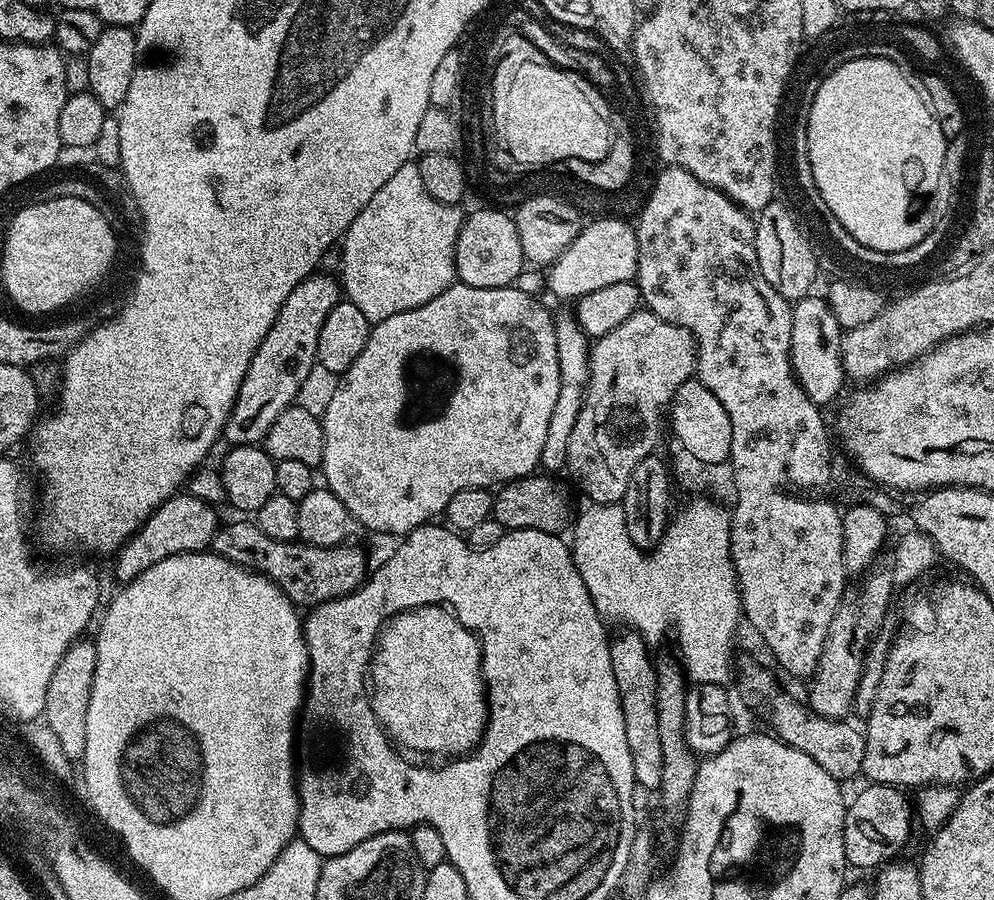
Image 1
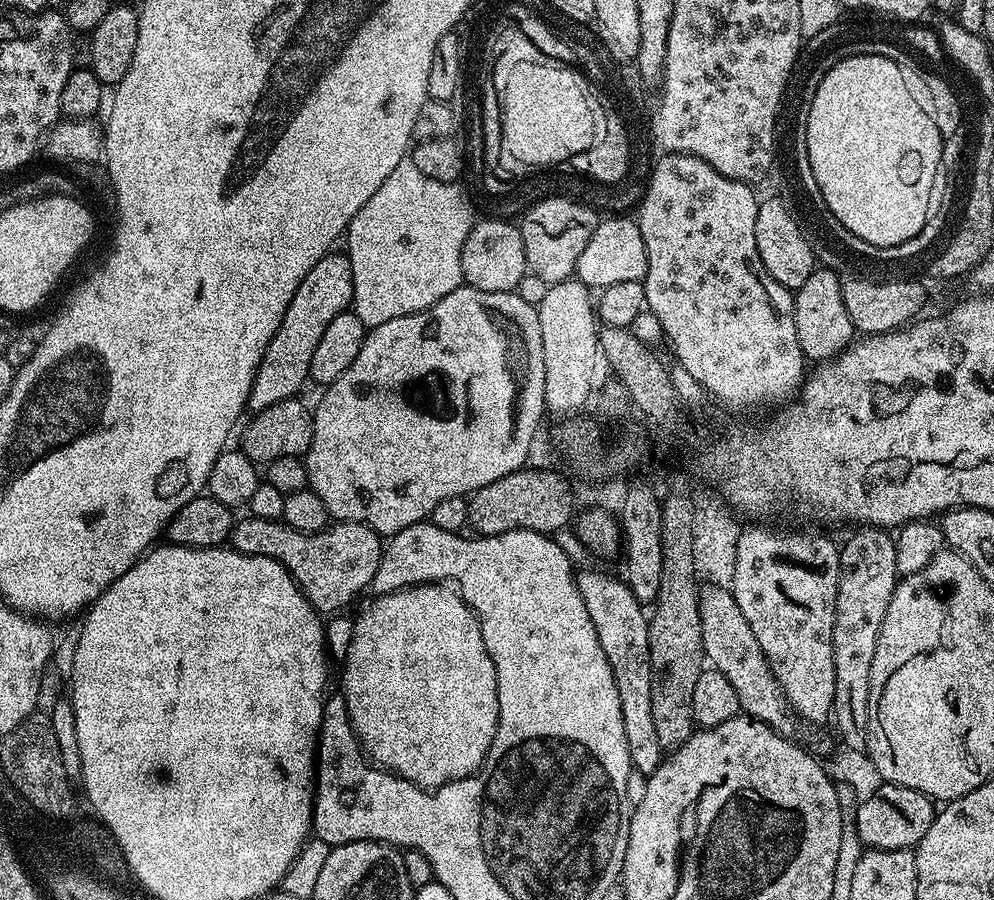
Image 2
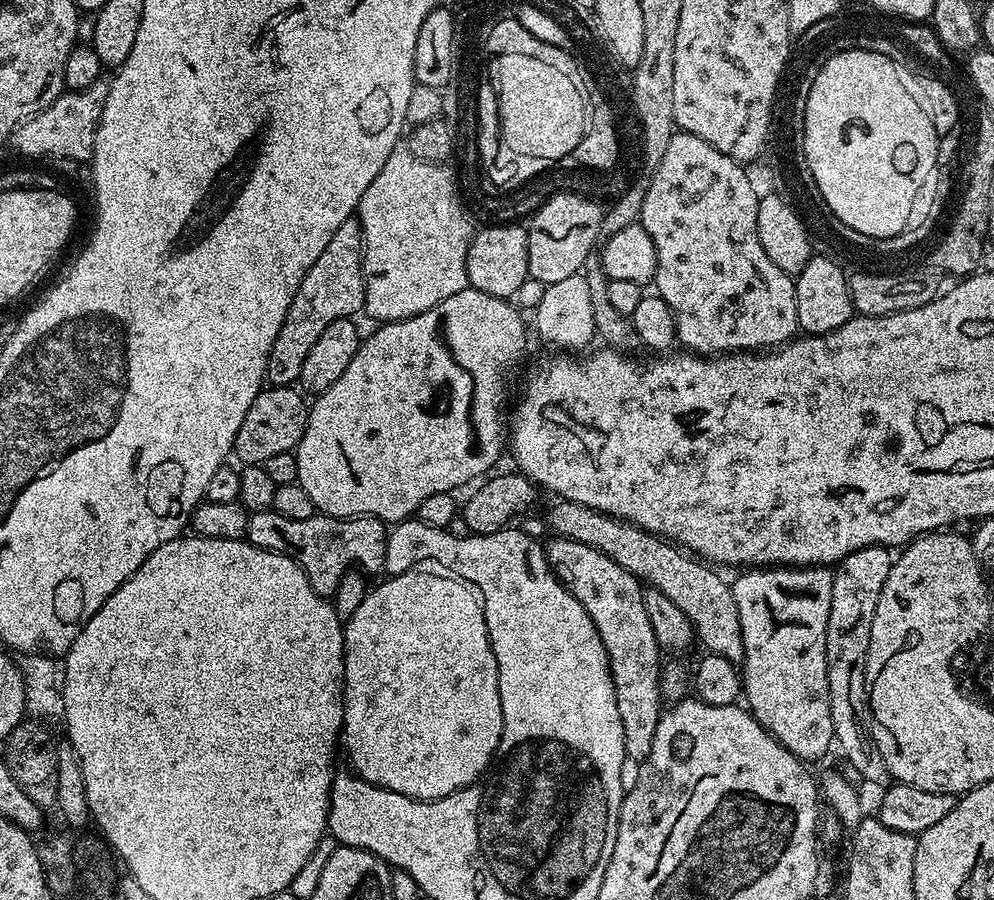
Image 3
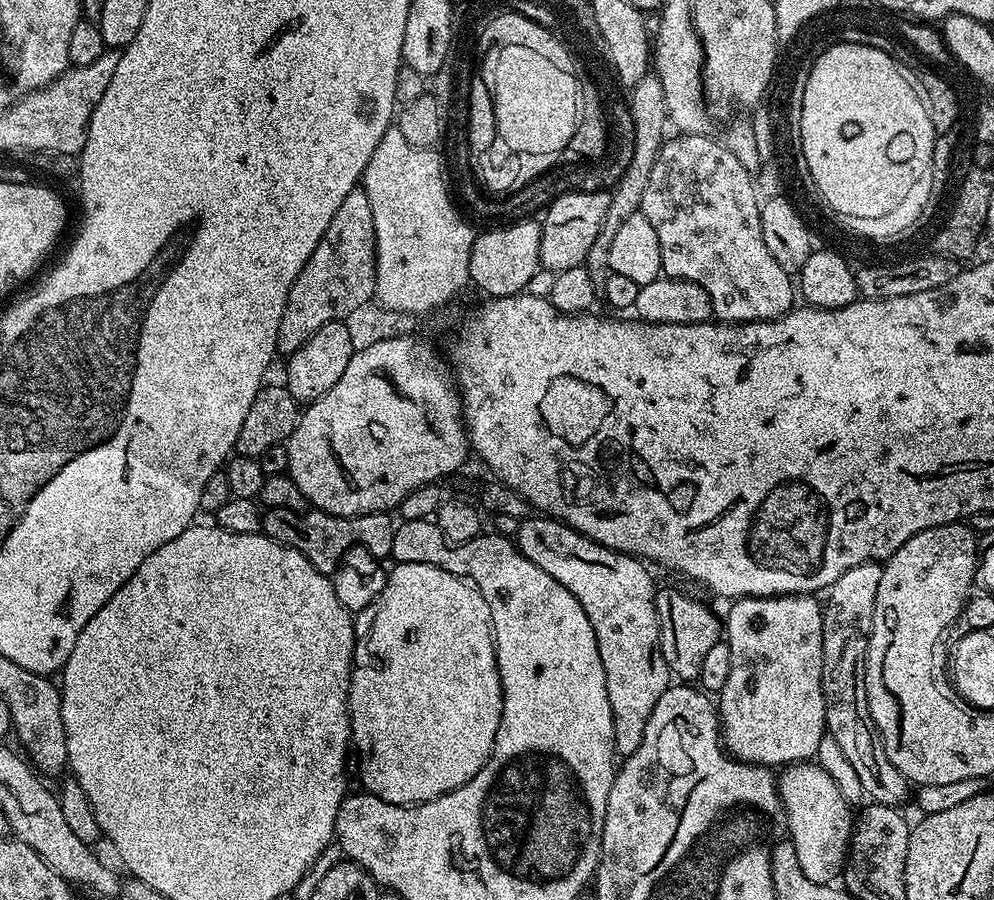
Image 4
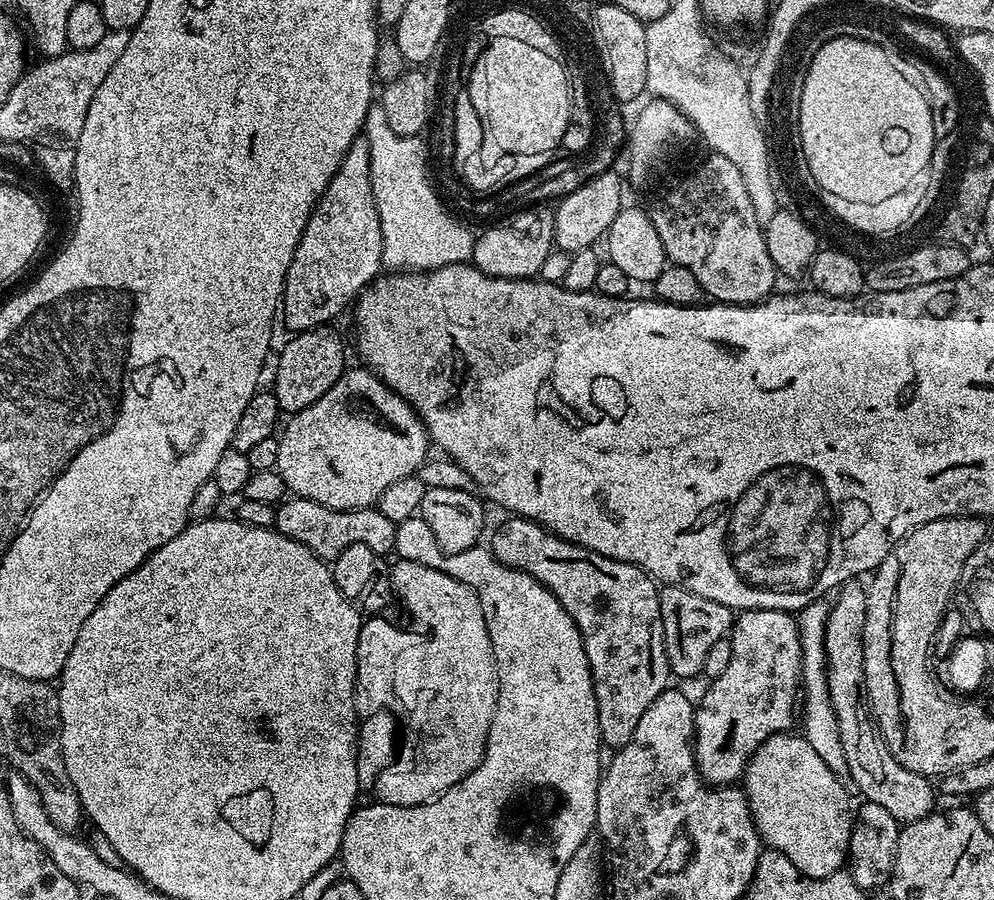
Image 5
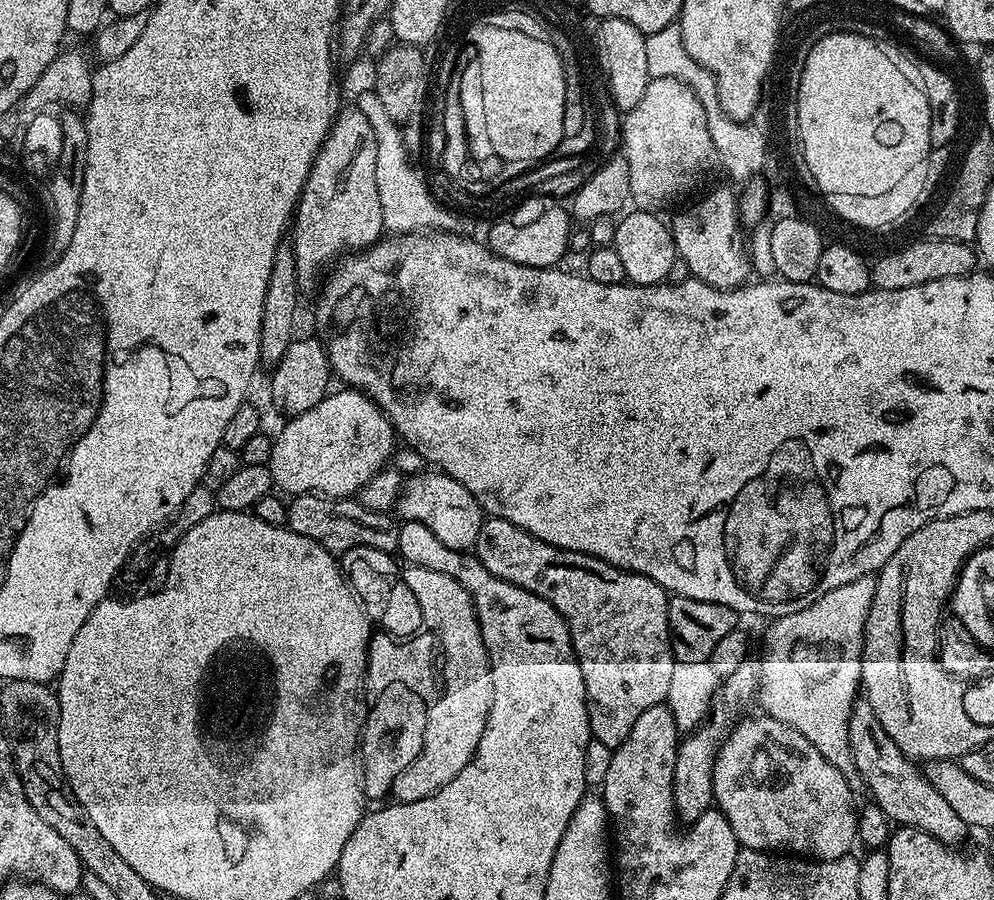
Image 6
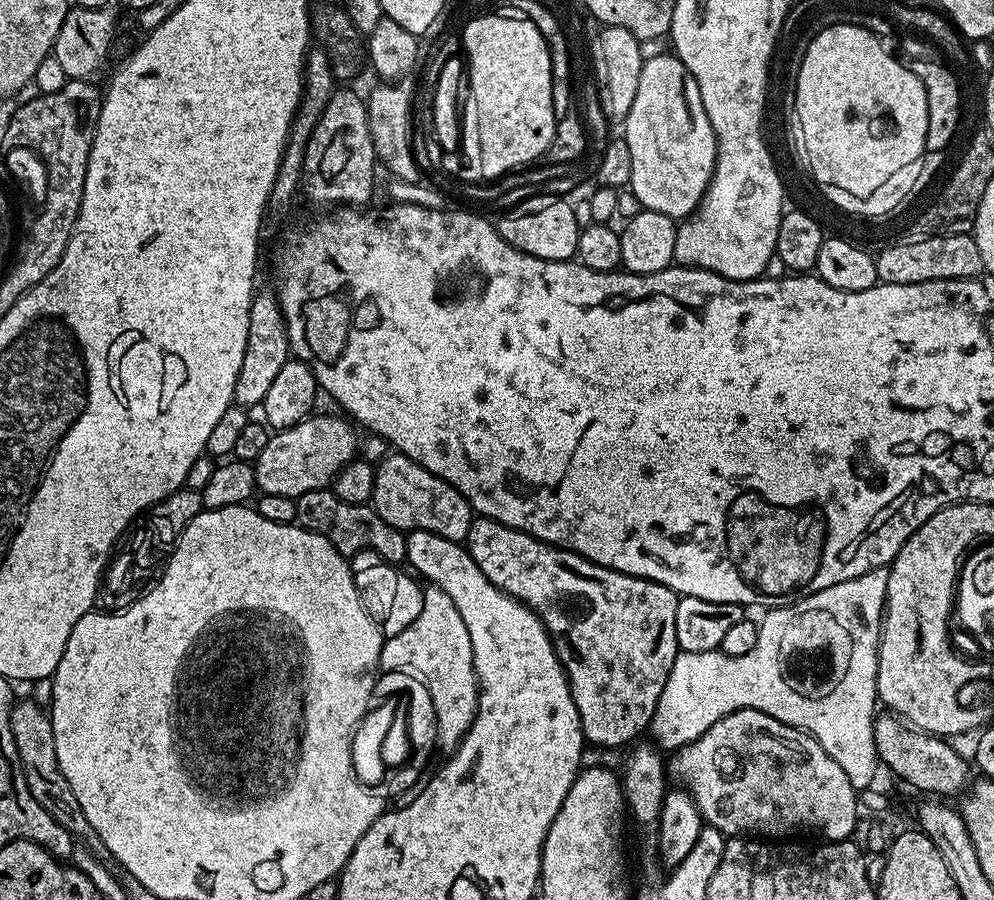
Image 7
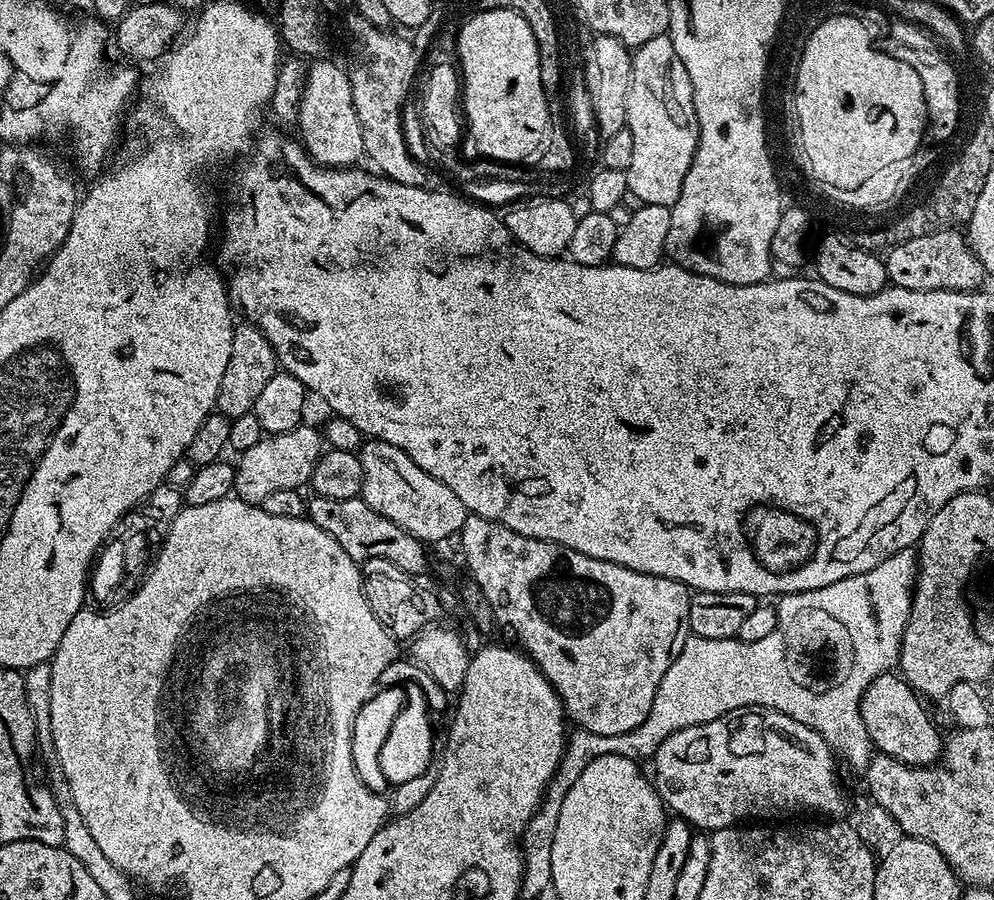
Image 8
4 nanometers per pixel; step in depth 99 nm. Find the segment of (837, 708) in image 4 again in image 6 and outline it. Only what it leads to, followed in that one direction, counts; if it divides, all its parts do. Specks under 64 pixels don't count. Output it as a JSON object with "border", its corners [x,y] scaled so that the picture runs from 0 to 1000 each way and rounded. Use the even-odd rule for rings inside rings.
{"border":[[[872,776],[862,777],[857,783],[853,792],[853,814],[859,851],[869,867],[872,883],[892,904],[894,912],[901,918],[928,922],[949,938],[966,940],[976,928],[974,916],[968,913],[956,897],[956,891],[936,873],[929,857],[907,833],[903,833],[899,820],[887,811],[887,802],[883,802],[883,793],[879,793],[879,784],[875,784]]]}

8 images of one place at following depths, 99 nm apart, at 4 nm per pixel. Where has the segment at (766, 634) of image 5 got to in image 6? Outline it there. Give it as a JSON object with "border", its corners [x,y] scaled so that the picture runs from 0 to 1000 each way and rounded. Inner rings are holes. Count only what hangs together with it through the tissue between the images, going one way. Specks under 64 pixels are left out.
{"border":[[[757,731],[748,733],[746,740],[742,740],[742,744],[738,744],[738,749],[727,752],[708,803],[703,809],[691,814],[683,823],[678,847],[676,877],[678,878],[678,896],[681,908],[689,917],[698,914],[707,902],[713,901],[717,897],[716,859],[720,857],[721,843],[734,814],[741,808],[745,797],[749,794],[748,786],[756,780],[757,772],[759,772],[759,778],[765,764],[765,742],[762,734],[760,738],[759,733]]]}

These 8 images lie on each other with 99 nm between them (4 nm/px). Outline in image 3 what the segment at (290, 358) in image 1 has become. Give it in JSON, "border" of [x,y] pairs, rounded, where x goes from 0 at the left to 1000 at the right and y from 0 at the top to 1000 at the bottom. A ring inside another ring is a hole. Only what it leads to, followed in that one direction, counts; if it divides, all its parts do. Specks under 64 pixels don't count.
{"border":[[[355,242],[340,251],[336,264],[332,264],[328,278],[324,278],[324,287],[320,287],[304,309],[300,327],[296,327],[296,336],[292,336],[292,344],[284,358],[284,367],[280,367],[280,376],[276,376],[276,384],[272,384],[269,426],[297,428],[304,416],[304,402],[308,402],[308,393],[312,393],[316,380],[324,376],[324,367],[328,367],[332,358],[357,352],[357,347],[361,348],[365,341],[366,262],[362,258],[361,243]]]}

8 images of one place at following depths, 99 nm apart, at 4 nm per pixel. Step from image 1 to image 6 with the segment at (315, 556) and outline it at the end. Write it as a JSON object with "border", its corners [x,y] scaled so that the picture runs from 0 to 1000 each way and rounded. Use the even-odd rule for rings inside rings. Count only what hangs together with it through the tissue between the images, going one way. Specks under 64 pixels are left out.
{"border":[[[303,547],[289,557],[290,580],[288,586],[296,593],[304,593],[320,607],[335,616],[352,611],[356,607],[376,607],[385,613],[397,614],[402,592],[399,579],[393,572],[368,567],[358,553],[335,553],[316,547]]]}

